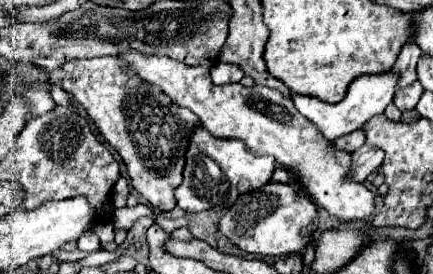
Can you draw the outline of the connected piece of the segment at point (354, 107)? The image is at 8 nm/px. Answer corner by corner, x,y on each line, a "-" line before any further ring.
388,70
382,74
362,74
352,80
344,100
338,104
326,104
326,102
314,100
312,96
298,96
298,94
294,94
292,100
294,100
296,110
302,116
306,116
322,132
322,136
326,140
336,140
338,136
344,136
344,134
350,134
358,128
362,128
372,116
382,114
384,108
392,102
394,92
398,90
398,80
400,80
400,76
394,70

